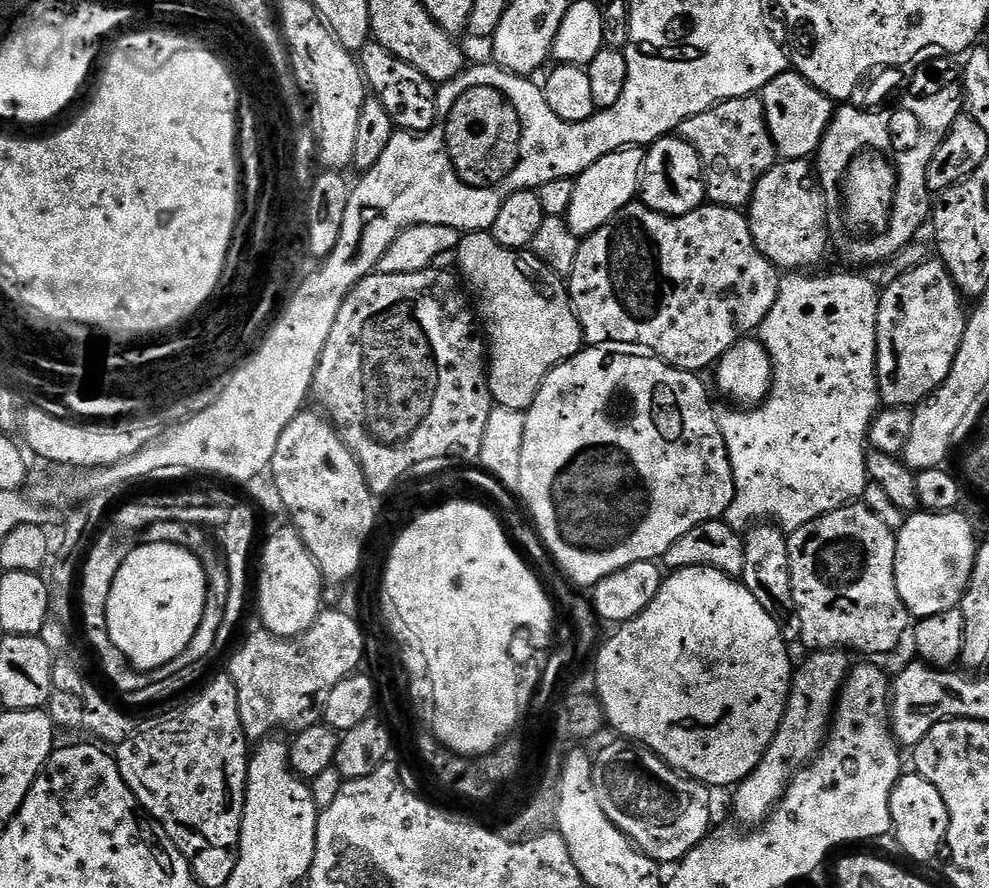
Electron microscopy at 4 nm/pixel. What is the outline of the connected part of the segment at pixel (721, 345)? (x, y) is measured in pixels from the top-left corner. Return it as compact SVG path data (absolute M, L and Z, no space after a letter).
M633 202L625 206L613 220L606 222L606 226L602 226L594 234L583 237L579 243L580 248L577 250L577 257L574 258L573 270L566 283L568 294L572 297L572 309L576 311L585 341L592 346L637 344L640 347L637 349L647 350L665 364L680 368L683 372L700 374L703 373L703 368L711 369L724 357L726 350L730 350L738 341L751 337L759 329L766 314L770 314L770 306L774 306L778 298L781 273L775 264L766 259L762 250L754 246L748 217L738 208L724 208L721 204L708 202L685 216L664 216L661 212L650 210L643 202Z

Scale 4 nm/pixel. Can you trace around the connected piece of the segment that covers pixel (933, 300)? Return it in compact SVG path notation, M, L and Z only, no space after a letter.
M926 258L921 264L907 268L896 280L883 285L878 302L878 330L876 331L876 381L881 401L889 408L912 408L930 396L950 374L958 346L962 346L969 313L964 312L965 297L960 295L954 278L938 258Z

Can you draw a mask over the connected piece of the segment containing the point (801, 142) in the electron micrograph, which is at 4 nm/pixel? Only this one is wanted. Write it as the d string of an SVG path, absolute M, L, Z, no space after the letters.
M795 70L778 74L778 78L770 81L764 91L759 93L759 98L764 104L766 126L776 144L777 153L785 160L808 160L815 157L828 123L832 120L834 101Z

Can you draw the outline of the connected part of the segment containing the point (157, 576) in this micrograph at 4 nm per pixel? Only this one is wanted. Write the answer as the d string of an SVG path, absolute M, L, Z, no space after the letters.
M141 543L122 562L106 602L110 642L140 672L155 673L190 646L210 594L204 564L191 548Z

